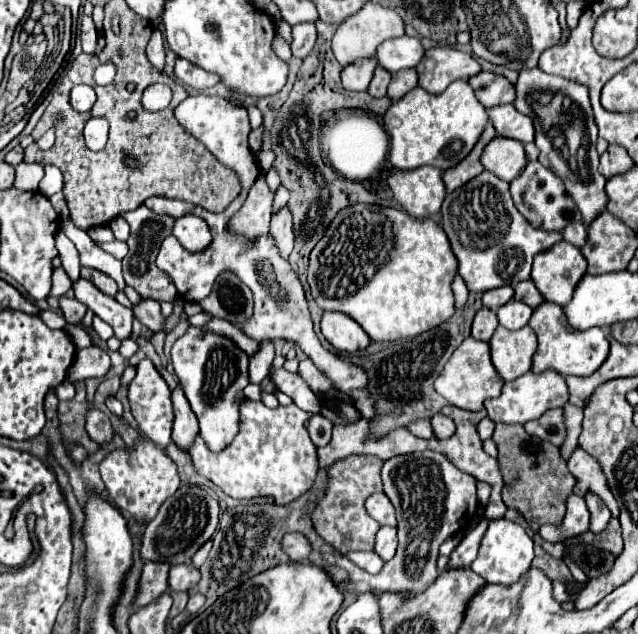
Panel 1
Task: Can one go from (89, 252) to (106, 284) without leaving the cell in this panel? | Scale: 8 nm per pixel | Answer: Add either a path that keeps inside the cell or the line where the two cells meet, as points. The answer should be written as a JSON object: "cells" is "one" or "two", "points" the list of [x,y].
{"cells":"two","points":[[83,267],[99,270],[100,272],[107,274],[108,276],[110,276],[110,278],[113,278],[115,280],[115,285],[118,285],[119,291]]}

